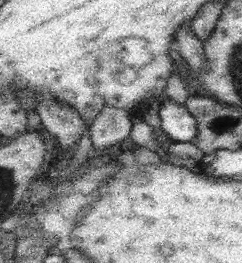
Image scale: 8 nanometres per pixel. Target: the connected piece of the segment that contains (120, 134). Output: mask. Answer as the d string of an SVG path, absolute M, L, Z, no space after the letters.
M114 106L105 107L90 125L89 133L94 150L103 152L127 140L133 130L133 124L129 112L125 109Z

